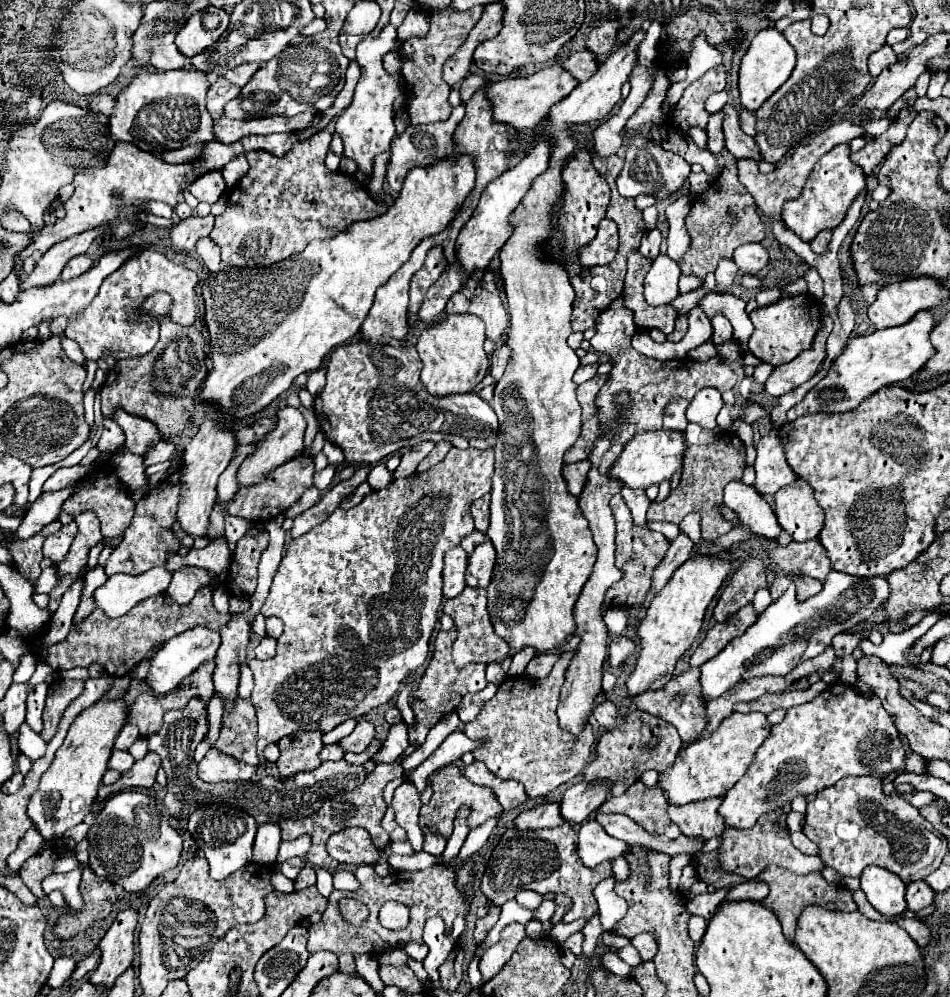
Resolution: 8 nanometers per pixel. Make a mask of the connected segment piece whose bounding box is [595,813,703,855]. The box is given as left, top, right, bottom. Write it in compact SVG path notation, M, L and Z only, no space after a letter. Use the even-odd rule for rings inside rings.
M597 813L597 823L607 831L607 835L615 837L615 839L621 839L629 845L641 845L645 849L653 849L653 851L659 851L659 853L667 853L667 855L677 855L677 853L697 853L701 851L703 847L703 841L691 841L689 837L681 835L677 837L675 841L673 839L667 839L665 835L651 835L647 833L643 827L635 825L633 819L625 817L625 815L603 815L603 813Z

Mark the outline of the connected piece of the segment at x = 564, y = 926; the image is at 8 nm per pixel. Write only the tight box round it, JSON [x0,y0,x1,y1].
[551,919,587,947]

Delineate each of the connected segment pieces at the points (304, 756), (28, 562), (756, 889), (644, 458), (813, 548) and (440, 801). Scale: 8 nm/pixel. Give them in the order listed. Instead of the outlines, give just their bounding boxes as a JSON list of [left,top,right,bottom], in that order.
[[277,731,323,779],[3,521,61,583],[725,879,769,901],[611,431,685,489],[761,537,831,581],[419,765,503,837]]

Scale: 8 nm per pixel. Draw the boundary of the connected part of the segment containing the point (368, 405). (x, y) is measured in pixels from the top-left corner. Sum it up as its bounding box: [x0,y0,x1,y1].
[313,341,499,465]

